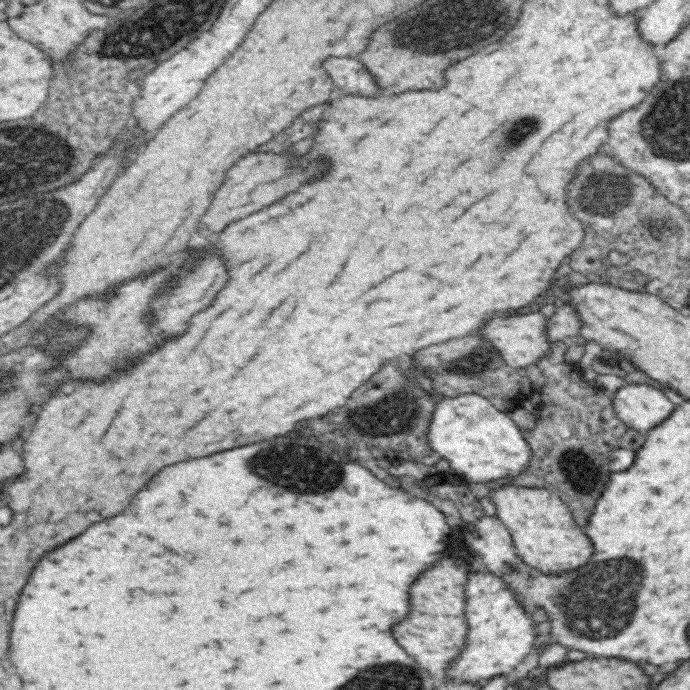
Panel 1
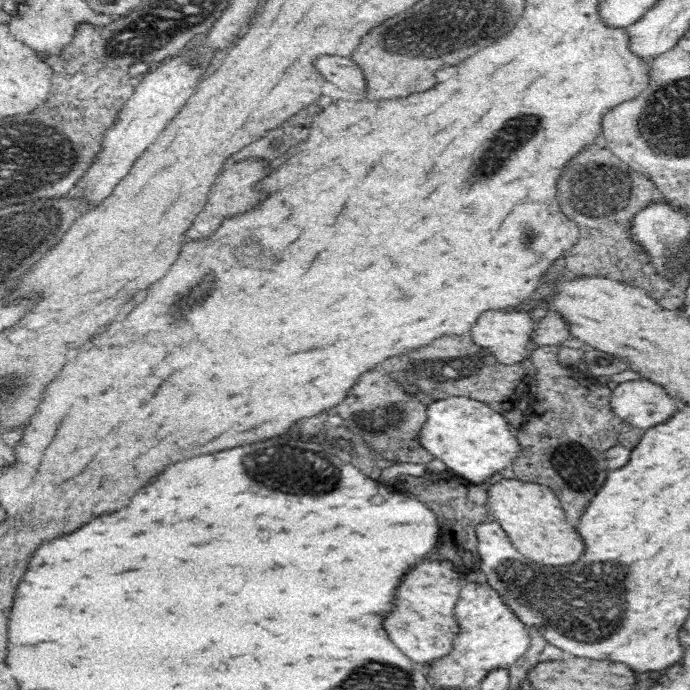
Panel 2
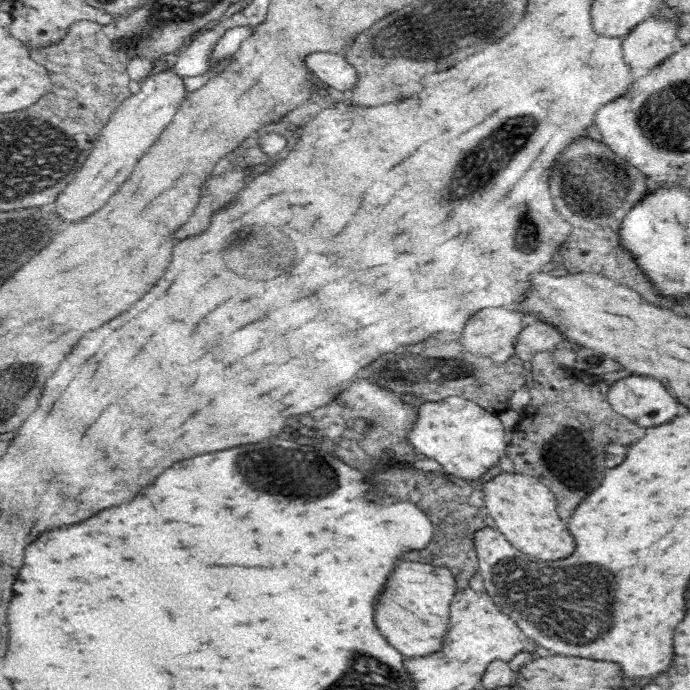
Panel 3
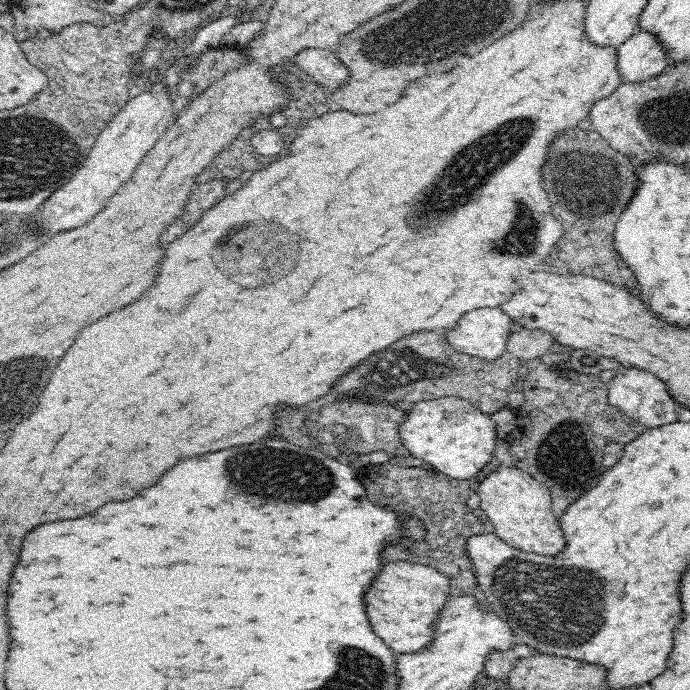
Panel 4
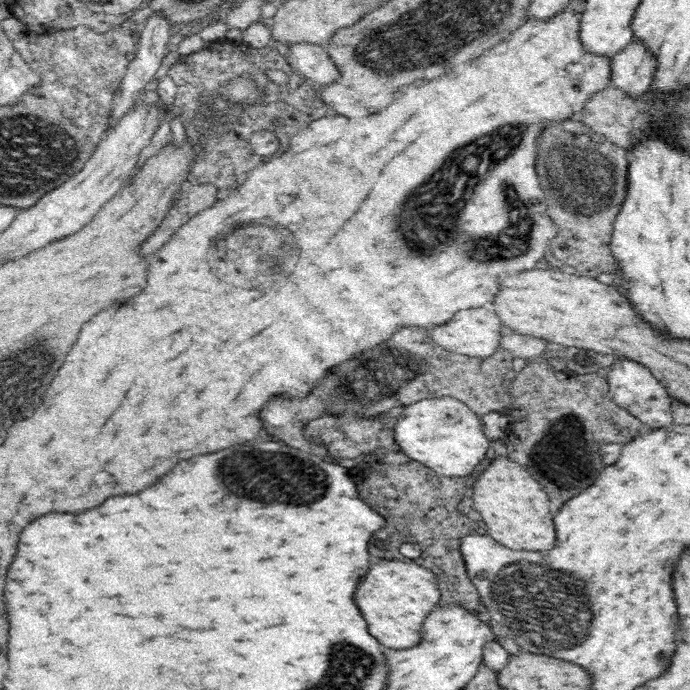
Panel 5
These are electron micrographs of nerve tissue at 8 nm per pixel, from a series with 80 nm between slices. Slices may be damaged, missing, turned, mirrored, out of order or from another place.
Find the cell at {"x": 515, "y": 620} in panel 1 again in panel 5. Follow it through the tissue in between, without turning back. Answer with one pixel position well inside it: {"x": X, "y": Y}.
{"x": 453, "y": 651}

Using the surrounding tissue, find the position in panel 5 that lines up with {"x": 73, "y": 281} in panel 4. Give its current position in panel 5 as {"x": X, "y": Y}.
{"x": 73, "y": 281}

